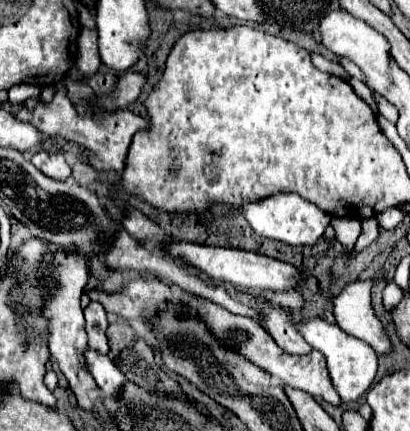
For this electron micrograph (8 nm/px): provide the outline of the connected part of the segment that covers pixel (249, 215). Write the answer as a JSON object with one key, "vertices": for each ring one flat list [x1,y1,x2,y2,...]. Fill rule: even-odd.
{"vertices":[[277,194,273,198,251,202,245,206,243,212,257,236,281,240,281,242,293,244,293,246,315,244,331,222,329,214,323,214,323,210,313,206,313,202,305,202,299,194]]}

